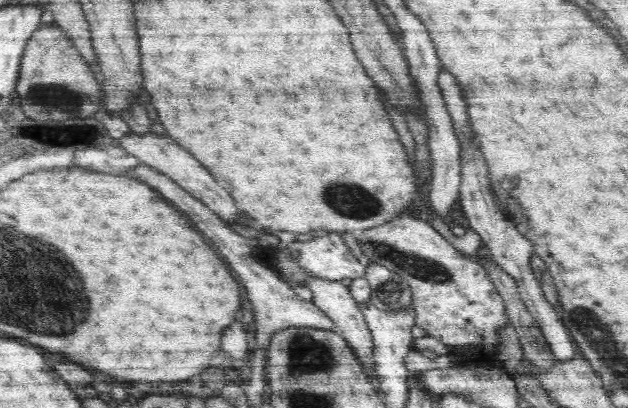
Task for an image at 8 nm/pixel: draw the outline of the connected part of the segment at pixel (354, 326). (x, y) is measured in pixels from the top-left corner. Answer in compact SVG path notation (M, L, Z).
M314 281L309 288L314 294L314 305L327 315L344 338L349 339L349 345L357 349L358 355L363 356L363 361L370 364L372 337L348 287L342 283Z

